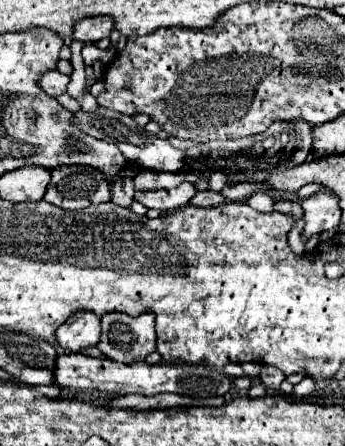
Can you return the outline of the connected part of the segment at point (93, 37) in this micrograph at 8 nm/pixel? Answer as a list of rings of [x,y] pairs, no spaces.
[[[87,17],[83,21],[79,21],[79,25],[75,25],[75,33],[73,39],[79,41],[99,41],[111,35],[111,31],[115,29],[115,21],[111,17]]]

